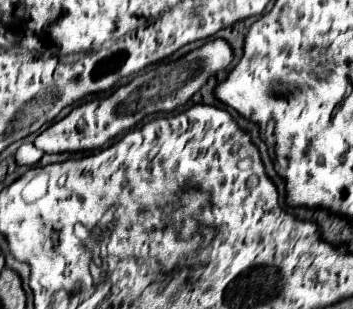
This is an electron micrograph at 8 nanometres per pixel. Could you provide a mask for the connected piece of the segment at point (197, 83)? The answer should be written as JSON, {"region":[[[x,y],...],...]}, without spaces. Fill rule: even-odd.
{"region":[[[214,38],[202,44],[200,48],[184,54],[178,60],[148,68],[148,72],[140,72],[134,80],[116,88],[110,96],[94,98],[76,106],[68,116],[60,118],[58,122],[42,130],[34,140],[34,144],[24,142],[16,152],[16,164],[34,166],[42,158],[42,152],[58,154],[58,152],[78,152],[78,150],[100,148],[120,132],[134,128],[144,116],[154,112],[172,112],[174,108],[184,106],[208,82],[210,76],[226,70],[232,64],[232,60],[234,60],[232,46],[224,38]]]}

